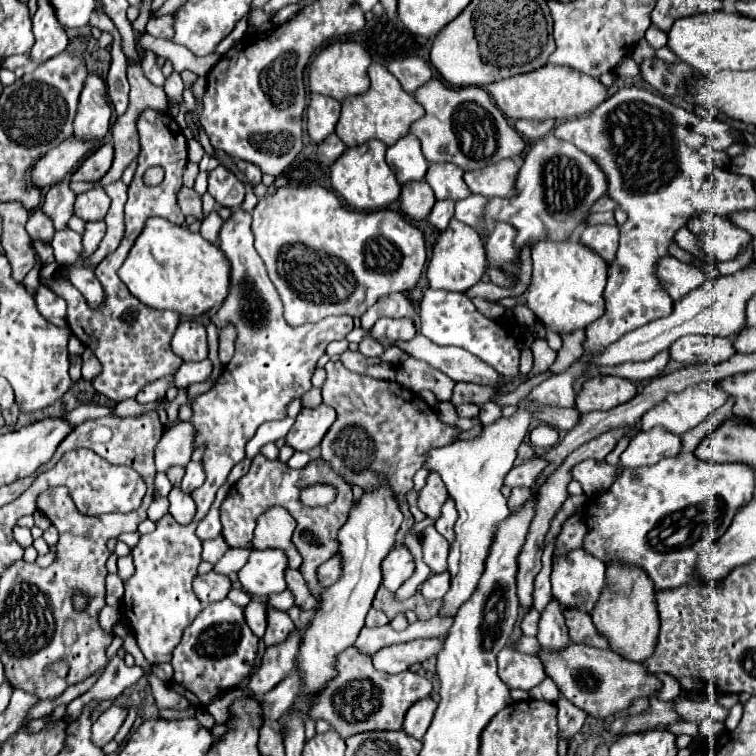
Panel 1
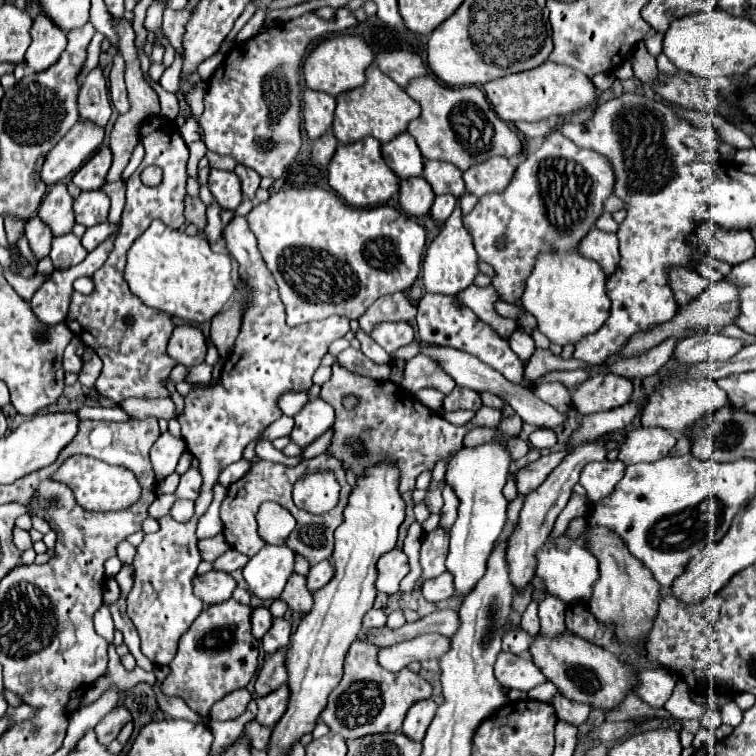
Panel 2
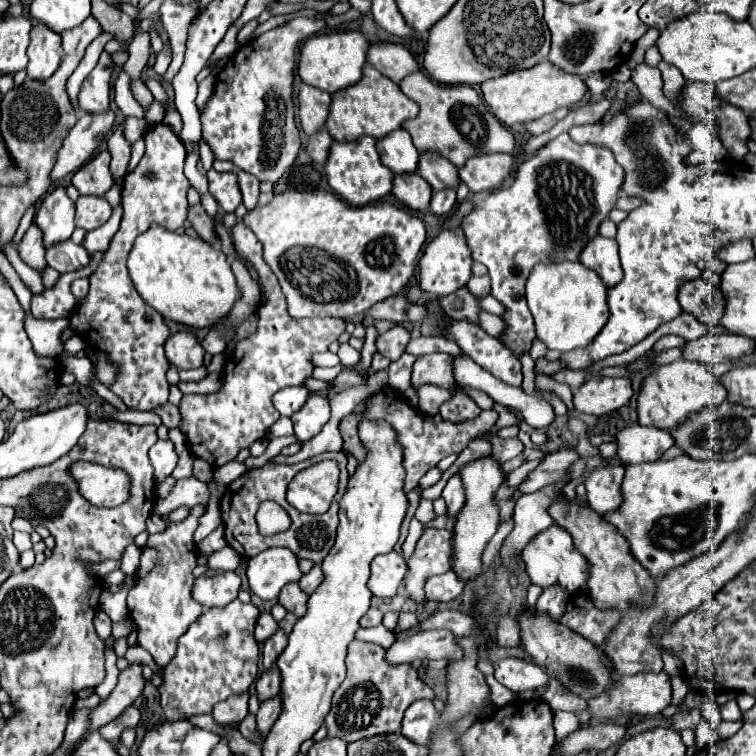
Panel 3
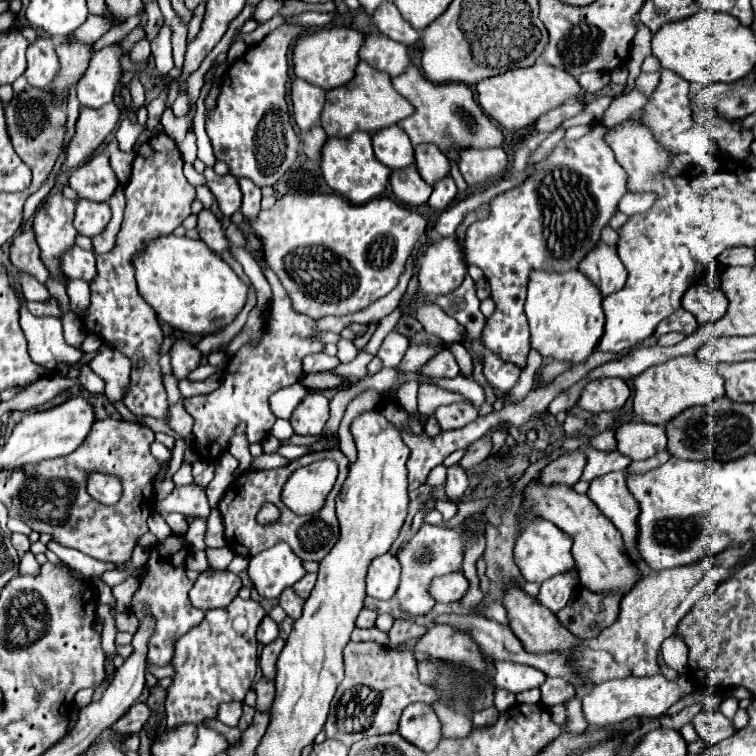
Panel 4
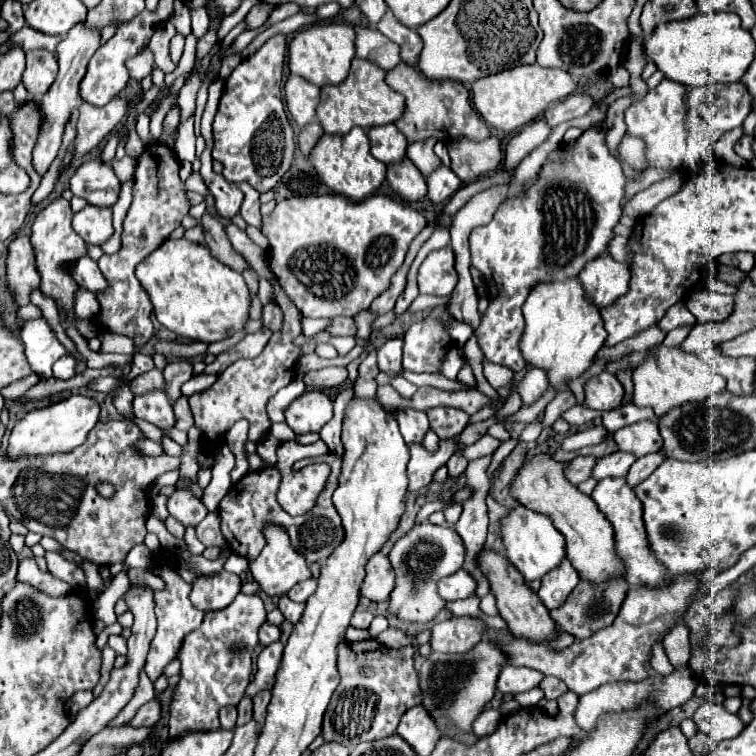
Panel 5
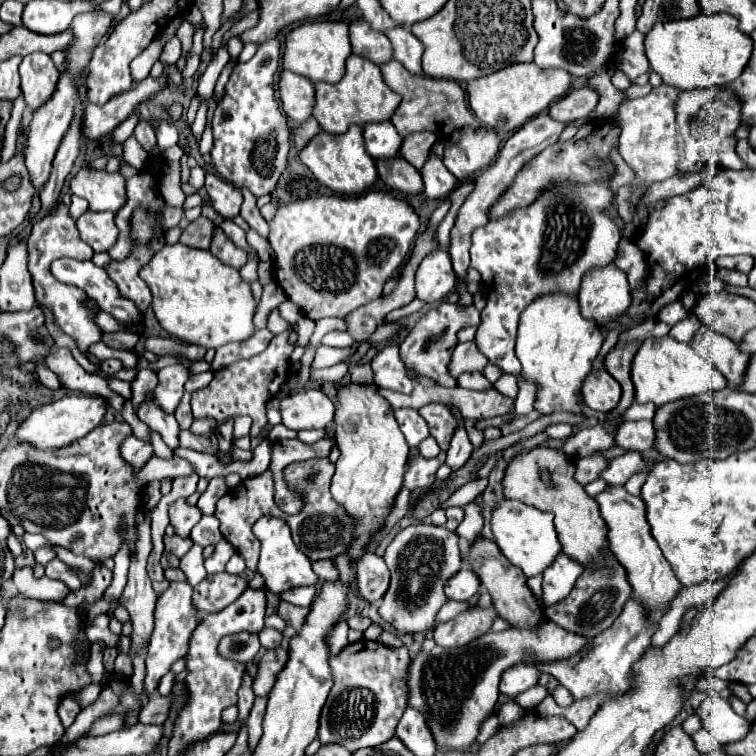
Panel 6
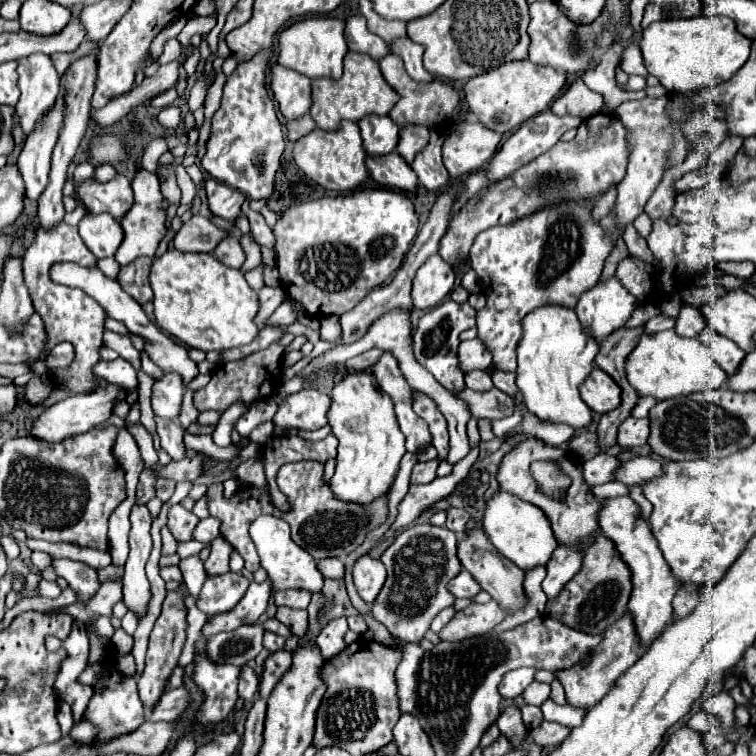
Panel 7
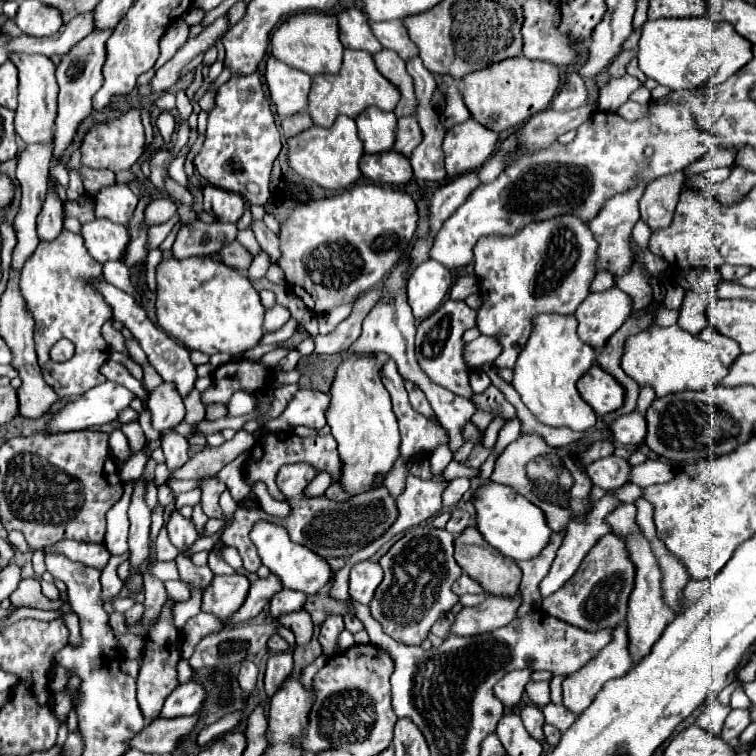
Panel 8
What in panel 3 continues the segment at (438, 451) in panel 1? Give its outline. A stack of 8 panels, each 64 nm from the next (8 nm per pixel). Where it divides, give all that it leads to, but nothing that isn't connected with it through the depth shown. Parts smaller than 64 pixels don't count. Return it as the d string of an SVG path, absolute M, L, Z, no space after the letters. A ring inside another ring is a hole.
M484 456L484 458L476 458L466 462L460 470L458 476L464 484L464 494L466 494L466 504L462 506L456 524L454 524L454 564L452 564L452 572L456 572L456 576L462 582L472 582L474 578L478 578L484 570L482 566L482 554L488 546L488 542L492 540L492 536L496 534L498 526L500 526L500 506L496 500L496 490L502 486L504 482L504 470L502 464L492 456Z

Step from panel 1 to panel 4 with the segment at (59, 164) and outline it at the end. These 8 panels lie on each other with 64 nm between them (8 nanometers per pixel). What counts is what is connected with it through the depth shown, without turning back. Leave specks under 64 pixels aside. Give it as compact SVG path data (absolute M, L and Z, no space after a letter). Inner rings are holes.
M112 102L102 108L80 108L80 118L76 122L76 132L66 144L66 160L60 172L70 172L84 164L96 148L114 132L120 118L120 108Z

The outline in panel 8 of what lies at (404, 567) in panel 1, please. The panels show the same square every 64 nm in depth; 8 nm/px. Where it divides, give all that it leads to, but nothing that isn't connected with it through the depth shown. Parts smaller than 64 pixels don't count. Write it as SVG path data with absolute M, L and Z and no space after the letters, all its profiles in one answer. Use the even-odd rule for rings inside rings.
M362 560L354 564L350 572L350 596L360 604L368 604L382 582L382 566L372 560Z

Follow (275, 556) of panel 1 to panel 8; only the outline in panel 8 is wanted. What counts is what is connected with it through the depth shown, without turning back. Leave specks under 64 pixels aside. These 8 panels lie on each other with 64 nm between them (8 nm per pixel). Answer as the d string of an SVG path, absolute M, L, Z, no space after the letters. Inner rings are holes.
M258 520L250 532L250 538L258 550L258 556L262 560L262 564L274 574L280 578L282 586L284 588L290 588L290 590L300 590L300 592L306 592L306 594L316 594L328 580L330 580L330 566L326 564L324 558L320 558L318 554L310 552L308 548L300 546L300 544L294 544L290 538L288 538L288 532L286 528L278 526L278 524L272 524L272 522L266 522L266 520Z

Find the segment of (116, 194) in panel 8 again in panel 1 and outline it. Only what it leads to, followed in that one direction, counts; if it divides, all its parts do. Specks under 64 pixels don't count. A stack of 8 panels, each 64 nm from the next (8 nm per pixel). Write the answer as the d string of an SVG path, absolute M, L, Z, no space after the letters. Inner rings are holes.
M104 142L98 150L94 150L72 174L74 182L98 182L112 166L112 158L114 158L114 148L112 142Z

